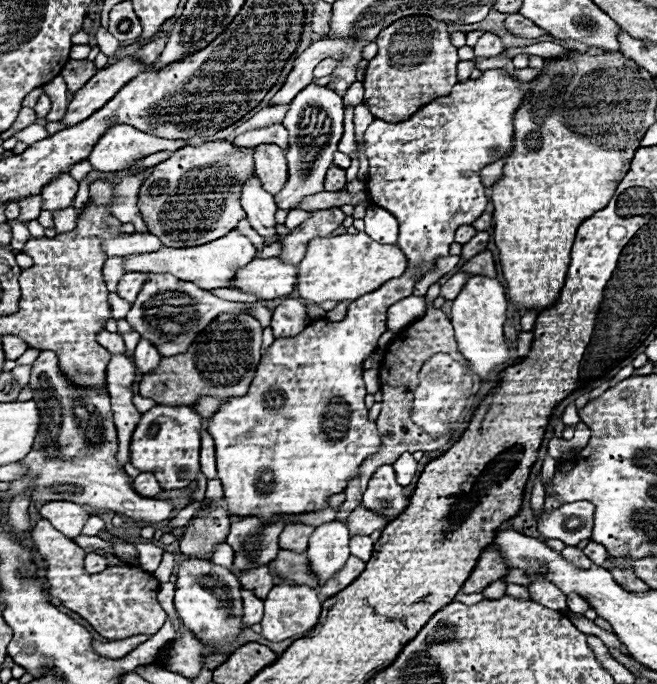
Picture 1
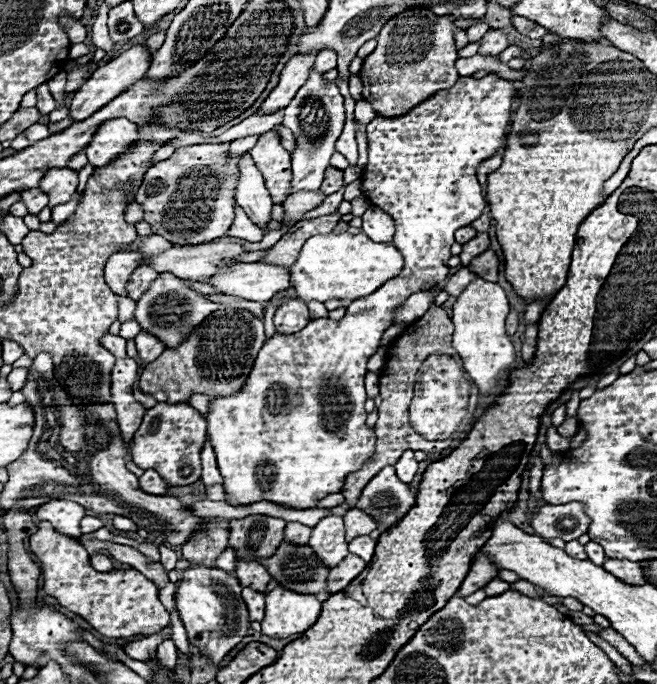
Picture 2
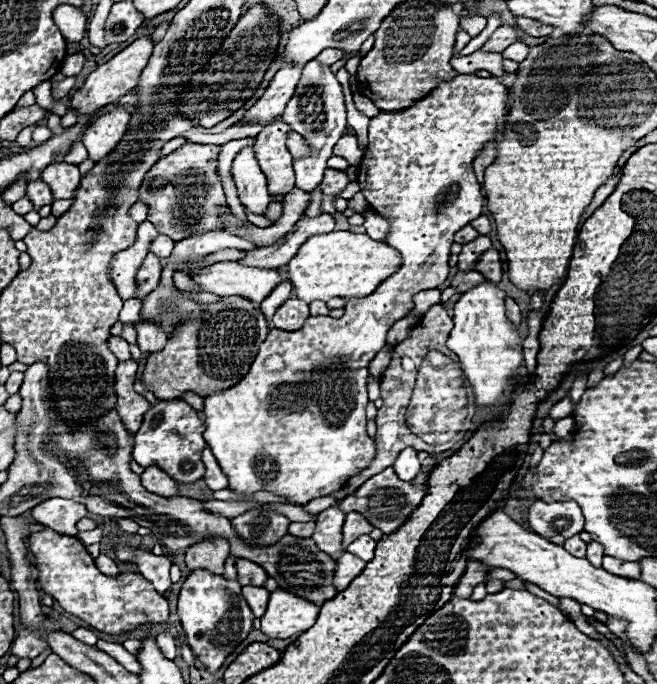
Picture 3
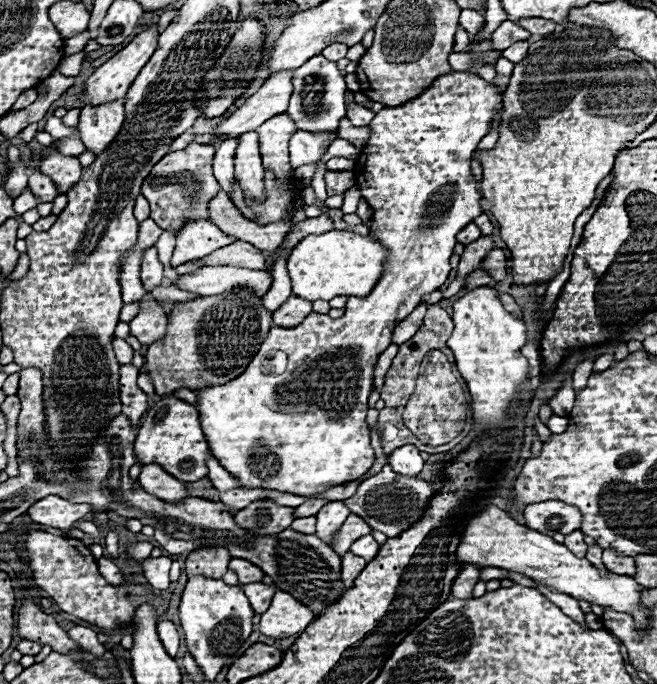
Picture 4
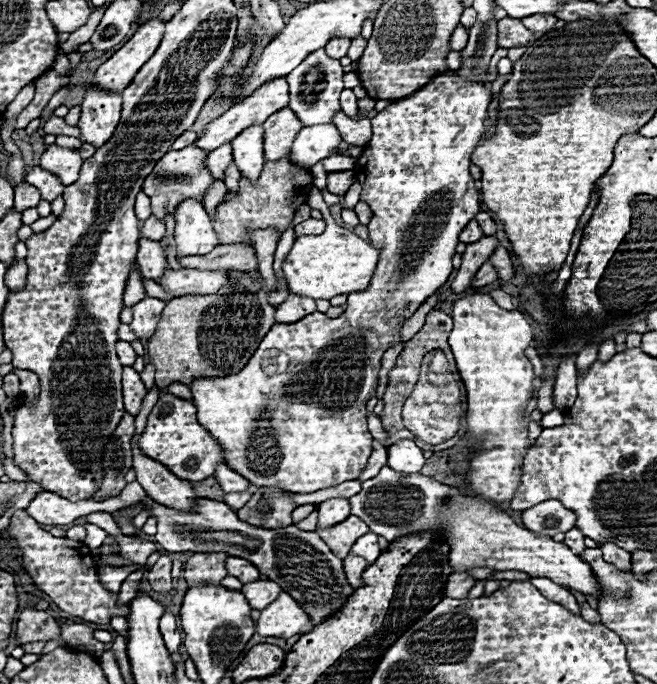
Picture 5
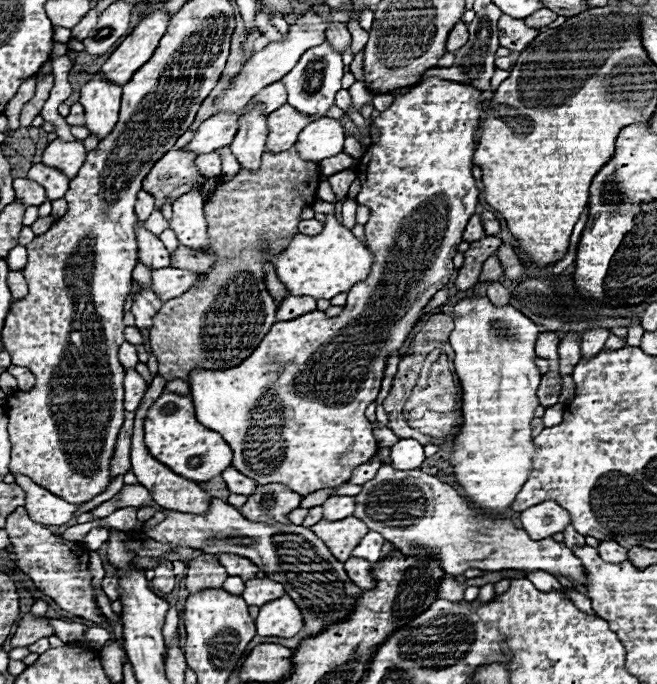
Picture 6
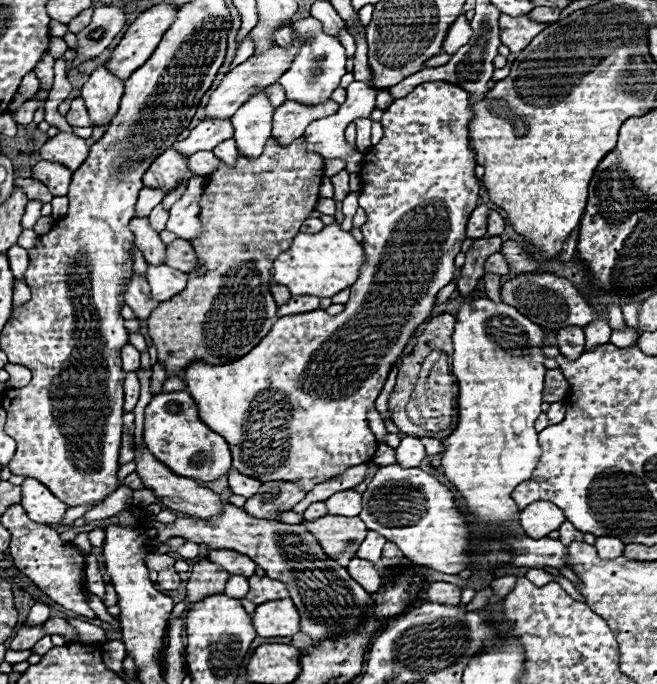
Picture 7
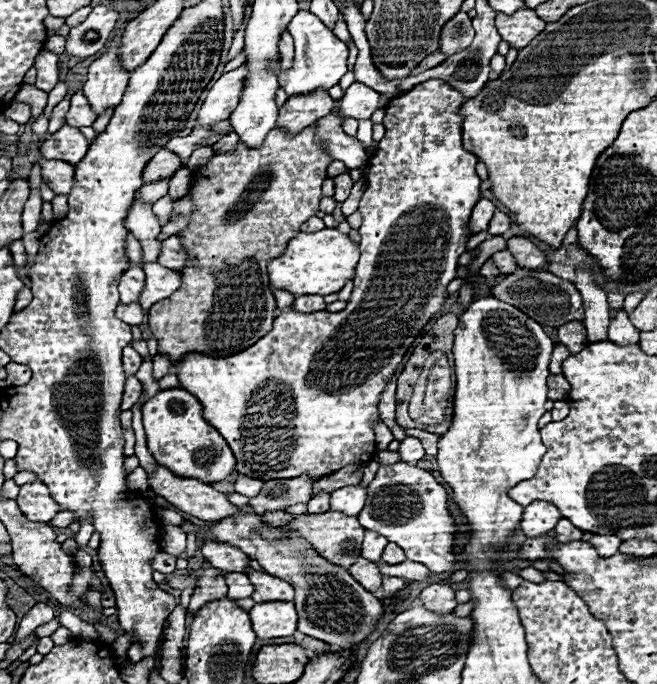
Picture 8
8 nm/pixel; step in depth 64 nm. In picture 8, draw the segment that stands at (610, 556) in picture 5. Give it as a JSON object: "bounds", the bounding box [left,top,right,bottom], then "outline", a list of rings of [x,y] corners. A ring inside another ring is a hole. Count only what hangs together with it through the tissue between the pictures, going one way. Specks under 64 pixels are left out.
{"bounds":[590,536,622,558],"outline":[[[592,536],[590,538],[590,544],[598,550],[598,556],[602,558],[608,558],[608,556],[614,556],[622,544],[622,540],[618,540],[618,536]]]}

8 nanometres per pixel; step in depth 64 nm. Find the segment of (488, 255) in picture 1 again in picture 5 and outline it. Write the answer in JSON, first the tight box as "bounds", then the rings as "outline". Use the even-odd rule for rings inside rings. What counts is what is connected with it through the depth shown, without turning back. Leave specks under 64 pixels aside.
{"bounds":[488,246,514,280],"outline":[[[498,246],[498,248],[492,252],[492,256],[490,256],[488,262],[496,268],[496,274],[498,274],[500,280],[510,280],[510,278],[514,276],[512,258],[510,258],[510,254],[508,254],[508,250],[506,250],[504,246]]]}

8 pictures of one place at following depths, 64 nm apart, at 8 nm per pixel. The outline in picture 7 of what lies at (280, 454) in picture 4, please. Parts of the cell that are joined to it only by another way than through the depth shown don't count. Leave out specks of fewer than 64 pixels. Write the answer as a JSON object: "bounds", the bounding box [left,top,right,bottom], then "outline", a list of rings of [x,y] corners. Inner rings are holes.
{"bounds":[184,80,480,492],"outline":[[[442,80],[436,82],[424,82],[420,86],[416,86],[408,96],[394,100],[392,106],[388,110],[384,110],[384,116],[380,118],[380,124],[384,128],[384,138],[370,148],[368,152],[368,162],[362,170],[368,170],[362,174],[362,190],[358,196],[360,206],[366,210],[368,220],[366,224],[360,228],[364,234],[364,252],[368,256],[368,260],[362,266],[362,274],[356,280],[356,284],[350,290],[350,300],[346,302],[344,312],[330,316],[324,310],[314,310],[314,312],[304,312],[304,314],[294,314],[294,316],[284,316],[280,318],[272,330],[268,332],[266,338],[262,338],[262,342],[252,348],[246,356],[238,358],[236,362],[224,364],[224,366],[206,366],[202,362],[192,364],[190,368],[186,368],[184,372],[184,382],[188,384],[188,392],[190,396],[194,396],[194,402],[198,402],[198,414],[200,420],[214,428],[214,432],[218,432],[220,436],[226,438],[226,442],[230,444],[230,450],[234,454],[234,468],[250,478],[256,478],[260,482],[270,482],[270,480],[286,480],[286,482],[294,482],[298,484],[298,488],[302,488],[304,492],[310,492],[316,484],[322,484],[326,480],[338,478],[344,474],[344,470],[370,462],[378,442],[368,426],[366,420],[366,412],[374,406],[374,400],[378,398],[388,370],[390,366],[398,360],[398,356],[402,354],[404,346],[408,344],[408,340],[412,338],[412,332],[416,330],[418,324],[422,324],[432,308],[434,308],[434,300],[440,288],[444,288],[456,272],[454,266],[454,256],[460,252],[460,244],[466,240],[466,220],[470,218],[470,212],[476,208],[478,198],[480,198],[480,186],[478,186],[478,178],[474,176],[474,168],[476,168],[476,160],[474,160],[474,150],[470,148],[470,136],[468,136],[468,124],[474,120],[474,112],[472,112],[472,94],[468,94],[466,90],[454,86],[454,84],[446,84]]]}

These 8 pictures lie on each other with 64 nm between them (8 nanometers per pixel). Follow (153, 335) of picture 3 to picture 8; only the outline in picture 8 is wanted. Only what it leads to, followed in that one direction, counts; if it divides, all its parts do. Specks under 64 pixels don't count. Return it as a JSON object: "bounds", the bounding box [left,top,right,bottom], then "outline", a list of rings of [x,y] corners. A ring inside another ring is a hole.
{"bounds":[120,268,146,304],"outline":[[[128,268],[124,272],[124,276],[120,278],[120,302],[122,304],[132,304],[132,302],[138,302],[140,298],[140,292],[144,288],[144,282],[146,282],[146,276],[142,272],[142,268]]]}

